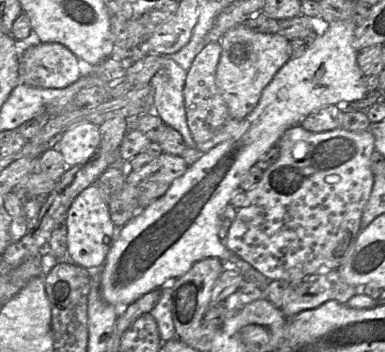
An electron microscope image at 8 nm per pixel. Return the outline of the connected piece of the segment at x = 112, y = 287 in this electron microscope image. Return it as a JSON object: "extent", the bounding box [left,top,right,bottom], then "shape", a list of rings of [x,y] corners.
{"extent":[99,20,368,311],"shape":[[[339,20],[329,23],[323,35],[317,36],[304,53],[297,58],[290,58],[274,75],[263,89],[256,107],[240,121],[234,135],[209,151],[188,166],[186,172],[172,182],[164,195],[148,206],[141,208],[136,215],[122,226],[115,240],[112,241],[106,259],[99,269],[100,291],[103,299],[119,311],[144,294],[161,289],[172,280],[184,275],[198,261],[205,258],[218,258],[225,269],[238,270],[245,281],[254,282],[265,290],[270,280],[230,251],[218,236],[218,218],[229,204],[234,191],[247,171],[271,147],[278,144],[283,133],[300,123],[312,112],[329,105],[341,106],[361,100],[368,93],[363,82],[363,74],[357,64],[358,51],[353,47],[353,34],[356,23]]]}

